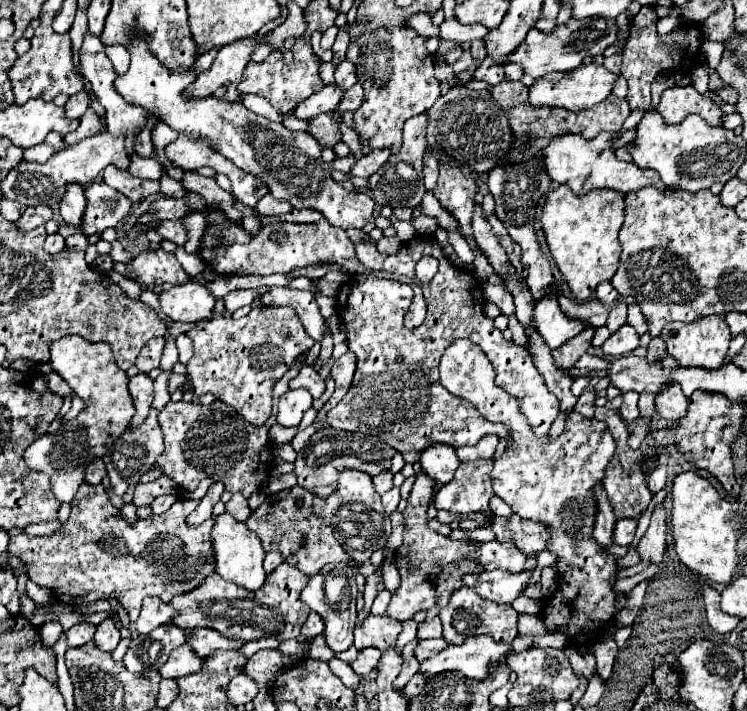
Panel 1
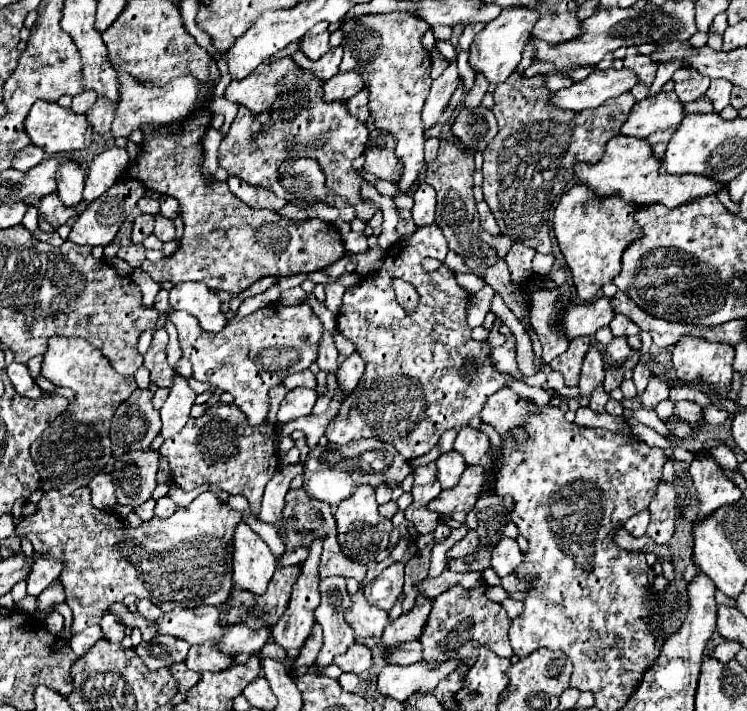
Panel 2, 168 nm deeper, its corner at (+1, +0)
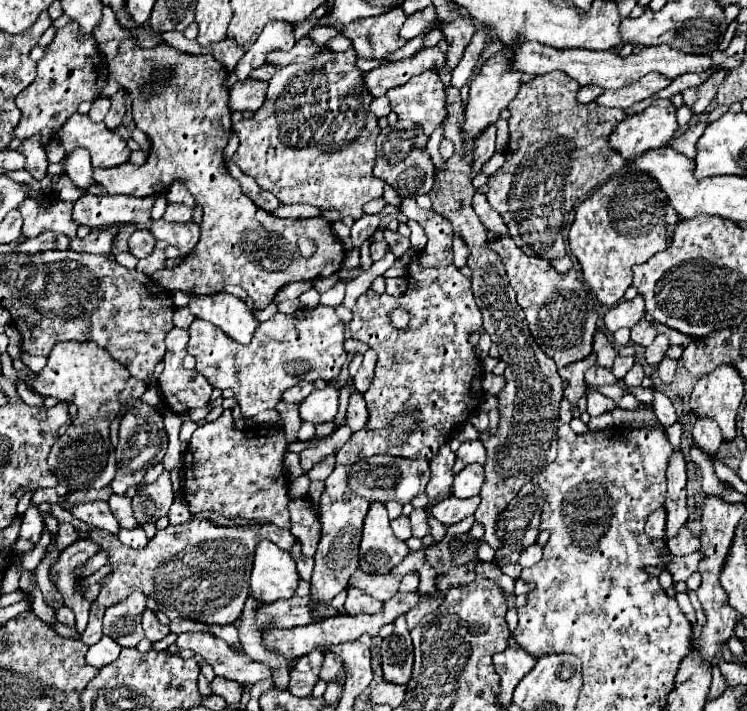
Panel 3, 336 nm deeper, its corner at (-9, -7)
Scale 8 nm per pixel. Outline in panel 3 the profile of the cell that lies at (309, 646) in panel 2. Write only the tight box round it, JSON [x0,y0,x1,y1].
[320,651,344,683]

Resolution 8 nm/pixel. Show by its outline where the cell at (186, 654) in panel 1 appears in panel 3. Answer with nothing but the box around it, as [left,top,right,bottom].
[176,633,272,685]

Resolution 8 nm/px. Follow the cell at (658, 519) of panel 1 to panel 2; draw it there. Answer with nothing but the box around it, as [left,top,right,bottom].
[646,482,676,544]

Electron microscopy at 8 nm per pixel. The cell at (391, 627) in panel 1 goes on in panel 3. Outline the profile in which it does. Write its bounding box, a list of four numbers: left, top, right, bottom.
[344,587,382,615]

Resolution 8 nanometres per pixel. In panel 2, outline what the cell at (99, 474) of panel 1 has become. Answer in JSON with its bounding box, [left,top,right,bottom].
[88,472,116,510]

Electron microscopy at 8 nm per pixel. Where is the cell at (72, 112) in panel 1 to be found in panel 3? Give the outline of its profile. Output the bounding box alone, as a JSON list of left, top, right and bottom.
[90,99,110,121]

